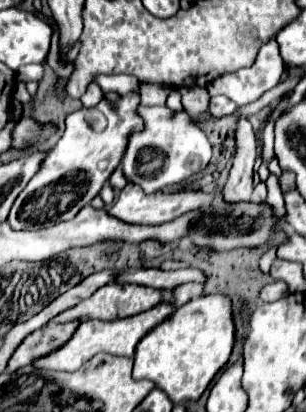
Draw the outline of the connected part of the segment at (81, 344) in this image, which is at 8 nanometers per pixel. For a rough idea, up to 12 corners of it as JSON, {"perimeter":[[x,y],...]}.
{"perimeter":[[161,301],[129,319],[85,321],[69,345],[35,367],[77,371],[93,355],[133,357],[137,343],[171,317]]}

